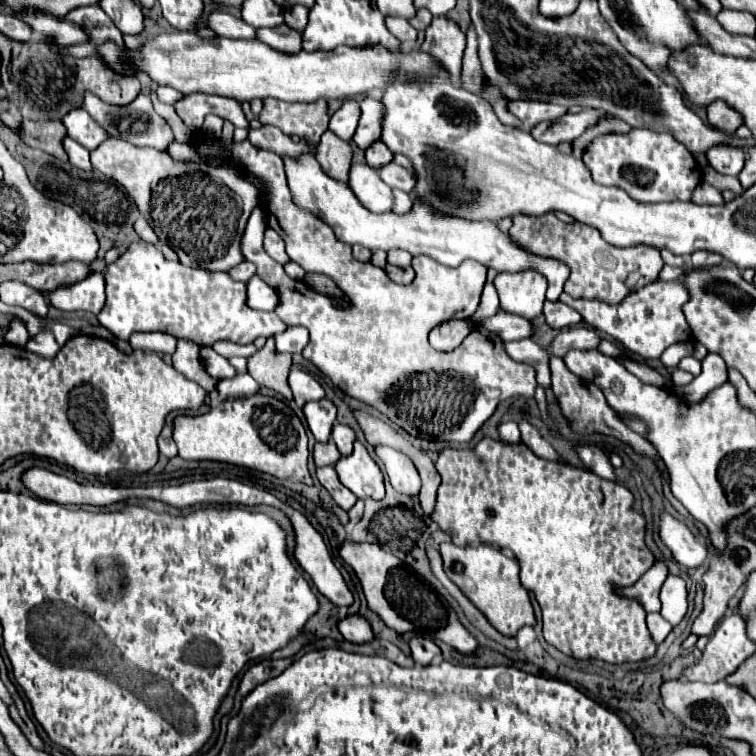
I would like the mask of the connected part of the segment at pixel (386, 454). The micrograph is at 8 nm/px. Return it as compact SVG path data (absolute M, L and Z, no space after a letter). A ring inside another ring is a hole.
M377 446L375 452L385 464L391 486L401 494L417 496L421 490L421 478L417 474L413 462L403 452L389 448L389 446Z

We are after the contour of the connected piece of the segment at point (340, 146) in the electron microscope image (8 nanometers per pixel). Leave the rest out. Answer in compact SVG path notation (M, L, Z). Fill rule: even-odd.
M329 130L321 136L319 146L317 146L317 162L331 178L347 182L351 158L353 158L351 142L341 140L339 136L335 136Z

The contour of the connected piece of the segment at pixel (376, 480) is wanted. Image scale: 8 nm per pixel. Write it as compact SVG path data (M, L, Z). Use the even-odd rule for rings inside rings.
M359 440L355 442L353 454L347 458L343 456L339 464L335 464L335 470L343 486L349 488L357 498L381 500L385 496L383 474Z

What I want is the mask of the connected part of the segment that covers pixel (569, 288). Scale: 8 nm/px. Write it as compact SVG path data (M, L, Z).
M545 214L539 218L531 216L515 216L513 226L509 228L511 240L525 248L527 252L541 256L541 258L555 258L565 262L571 270L565 292L573 298L589 298L589 300L607 300L619 304L627 294L635 292L635 288L645 286L651 280L657 280L663 260L657 248L651 246L631 246L631 248L617 248L607 244L601 234L585 226L581 222L565 224L555 214Z

